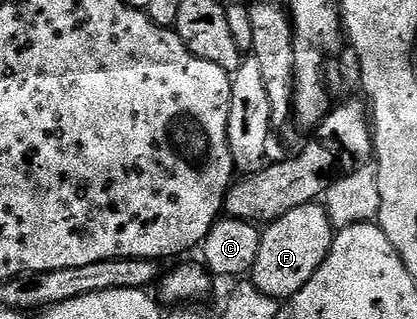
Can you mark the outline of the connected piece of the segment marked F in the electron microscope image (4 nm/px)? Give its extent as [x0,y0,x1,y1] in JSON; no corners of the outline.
[252,202,336,301]

